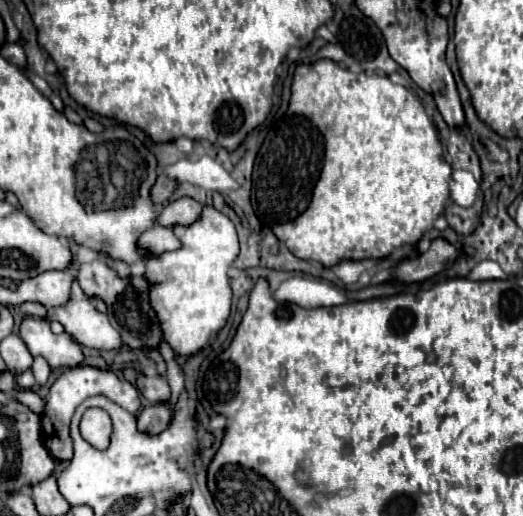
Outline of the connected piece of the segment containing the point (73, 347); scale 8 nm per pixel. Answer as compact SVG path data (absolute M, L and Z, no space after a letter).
M22 319L20 339L26 343L32 357L44 357L52 369L76 367L84 359L76 339L68 333L52 333L48 319Z

